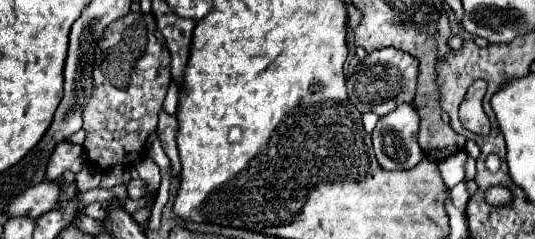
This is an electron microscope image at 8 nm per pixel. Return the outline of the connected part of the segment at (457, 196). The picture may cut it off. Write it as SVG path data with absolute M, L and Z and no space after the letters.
M471 172L471 176L465 176L465 180L461 184L457 184L453 190L451 190L451 200L453 204L465 212L469 200L471 200L471 194L467 192L467 180L473 180L475 178L475 172Z

